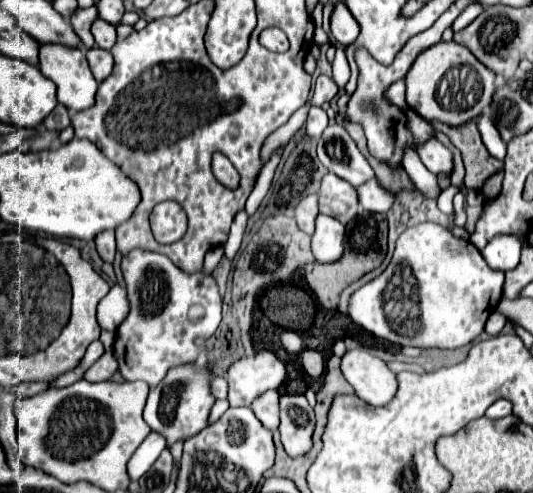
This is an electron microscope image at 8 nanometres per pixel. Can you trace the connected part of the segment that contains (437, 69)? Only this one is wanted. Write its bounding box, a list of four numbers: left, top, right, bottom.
[405,41,495,127]

